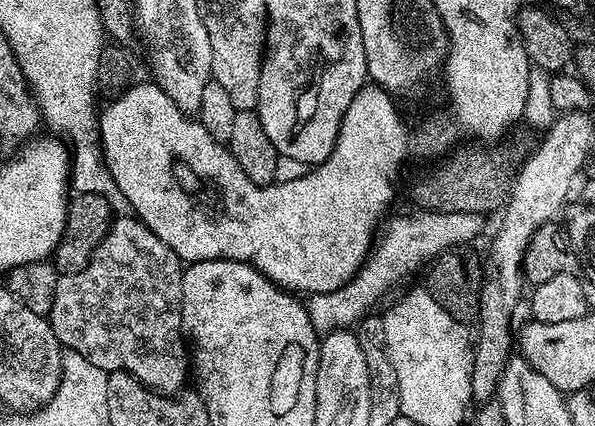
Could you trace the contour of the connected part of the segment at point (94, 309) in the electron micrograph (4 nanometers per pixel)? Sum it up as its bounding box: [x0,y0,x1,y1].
[50,213,190,396]

